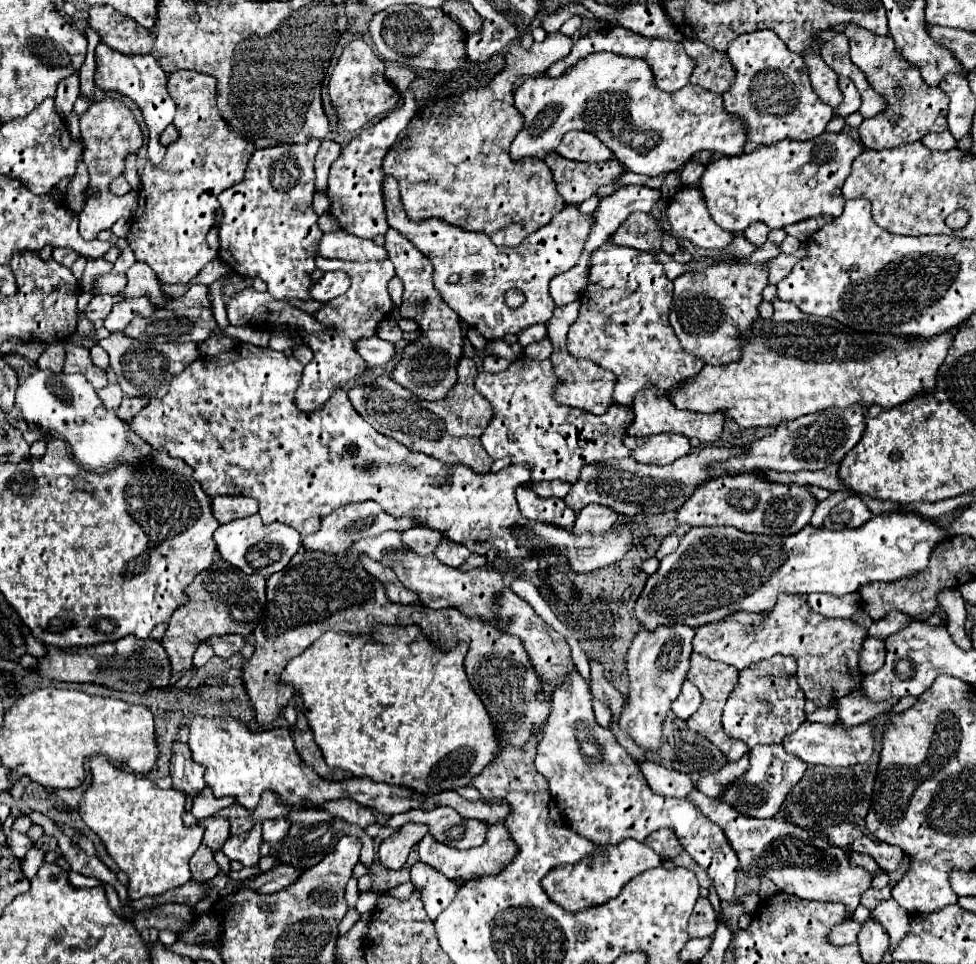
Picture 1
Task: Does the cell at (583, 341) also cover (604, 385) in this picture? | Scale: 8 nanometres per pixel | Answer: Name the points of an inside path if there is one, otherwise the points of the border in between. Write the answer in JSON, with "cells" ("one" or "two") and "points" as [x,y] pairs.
{"cells":"two","points":[[578,315],[568,332],[568,352],[574,358],[592,360],[594,364],[610,370],[610,372],[616,375],[617,382],[613,403]]}

